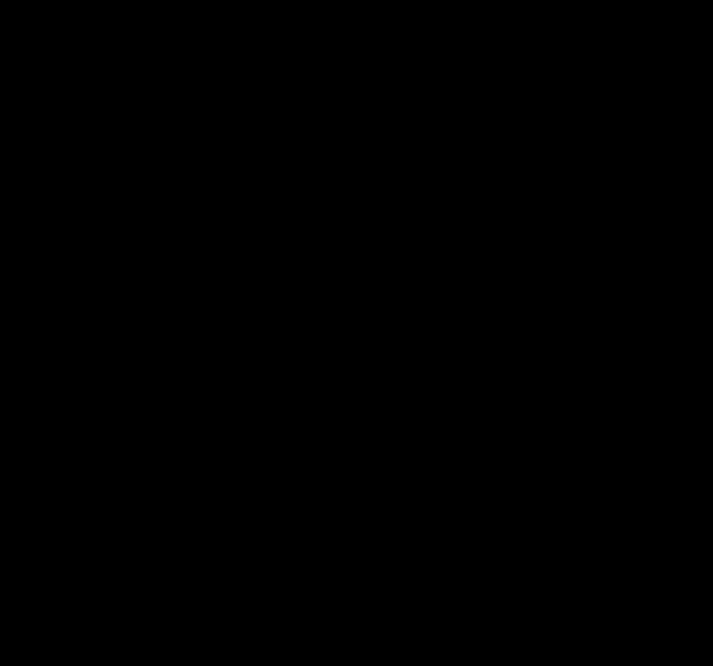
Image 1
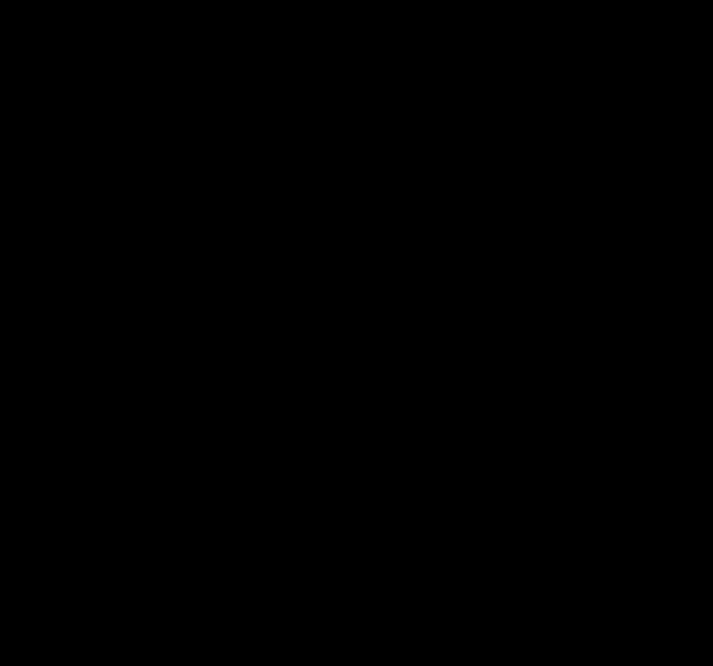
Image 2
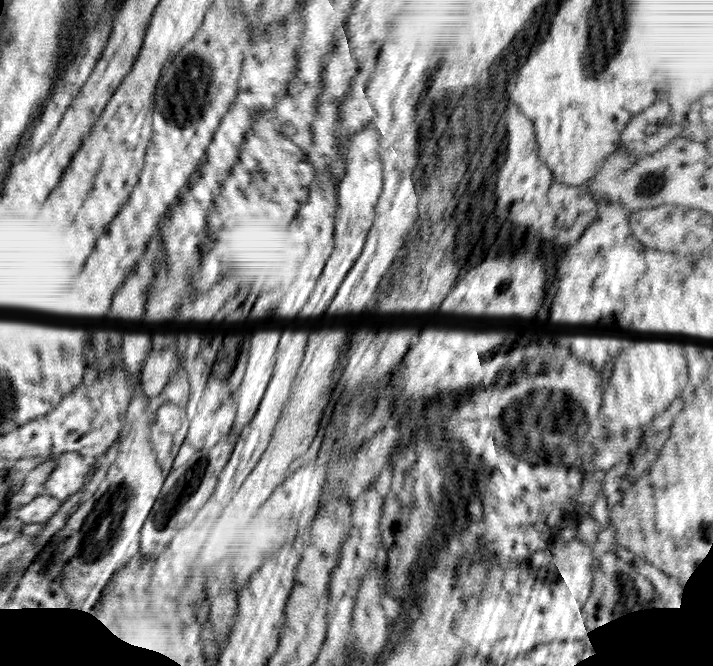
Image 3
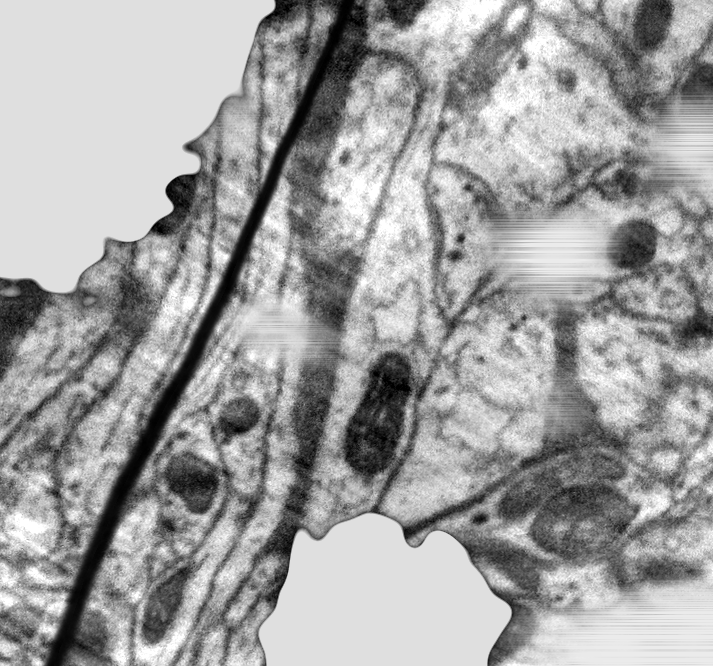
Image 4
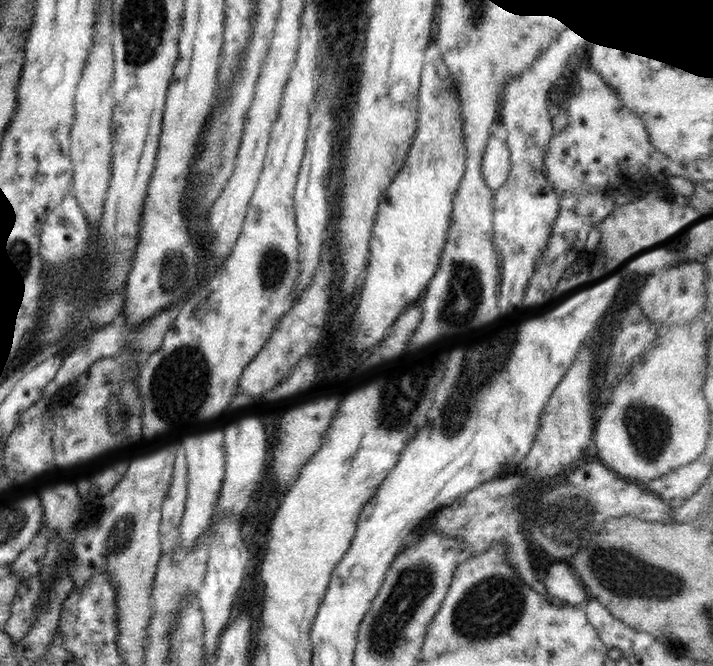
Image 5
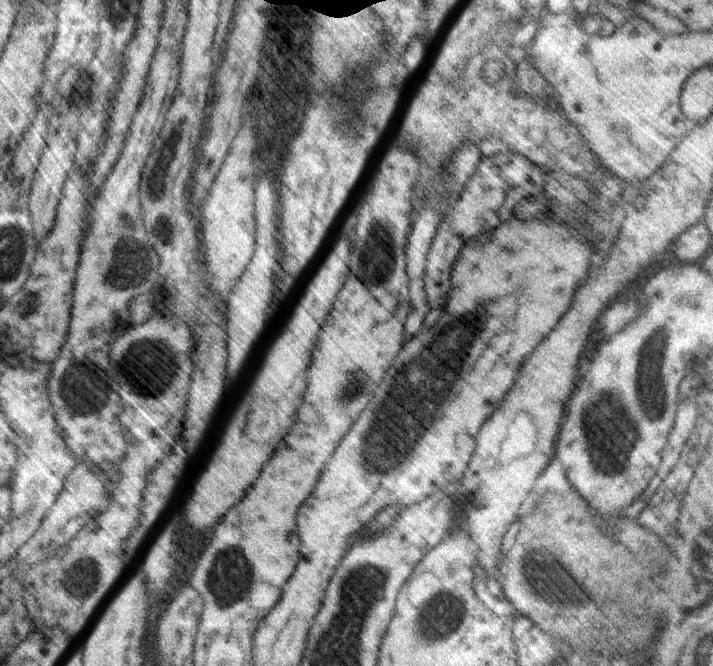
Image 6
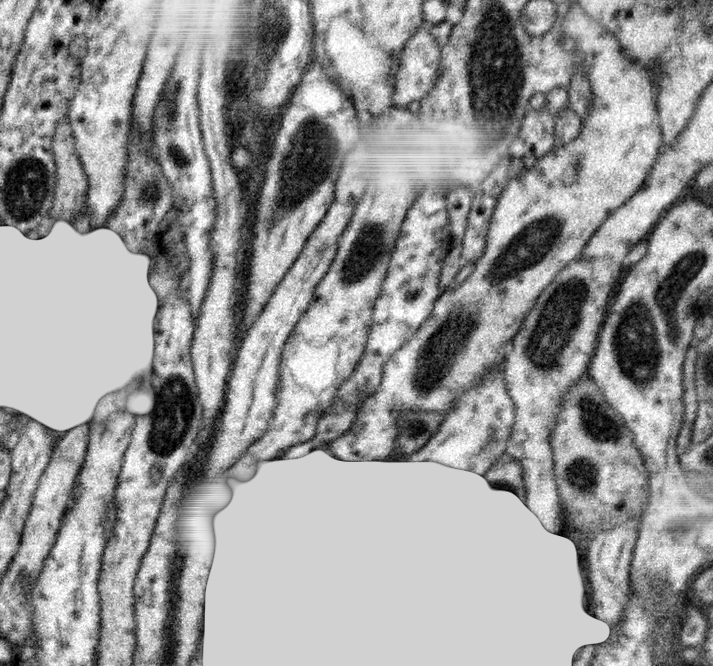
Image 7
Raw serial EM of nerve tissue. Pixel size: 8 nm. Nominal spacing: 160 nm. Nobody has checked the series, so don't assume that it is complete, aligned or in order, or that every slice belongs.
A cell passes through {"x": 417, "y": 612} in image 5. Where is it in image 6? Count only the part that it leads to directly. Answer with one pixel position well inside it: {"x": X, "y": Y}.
{"x": 343, "y": 648}

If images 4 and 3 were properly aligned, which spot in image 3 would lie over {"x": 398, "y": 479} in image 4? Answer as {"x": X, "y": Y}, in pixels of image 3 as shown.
{"x": 388, "y": 369}

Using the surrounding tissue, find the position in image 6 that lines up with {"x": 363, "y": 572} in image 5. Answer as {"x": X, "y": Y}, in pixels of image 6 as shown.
{"x": 314, "y": 588}

